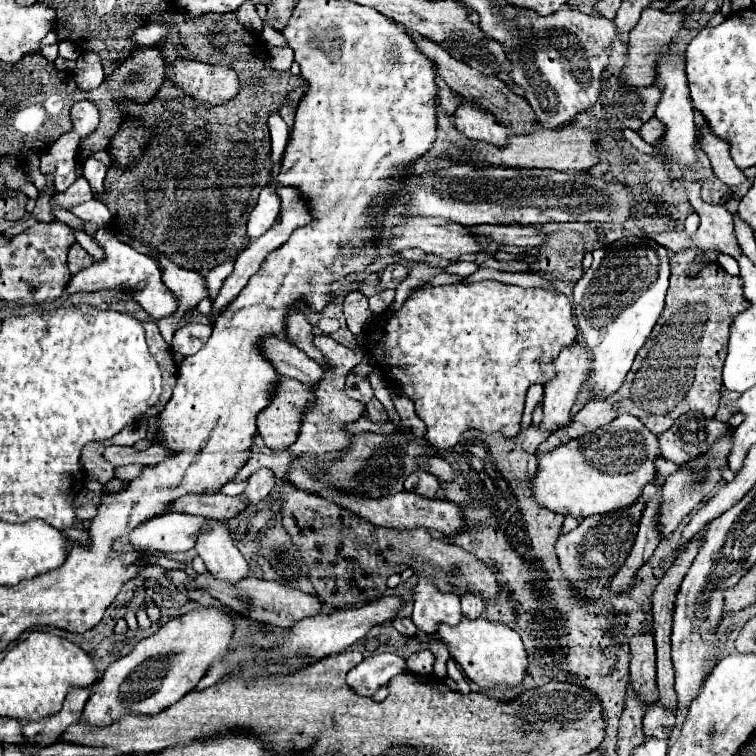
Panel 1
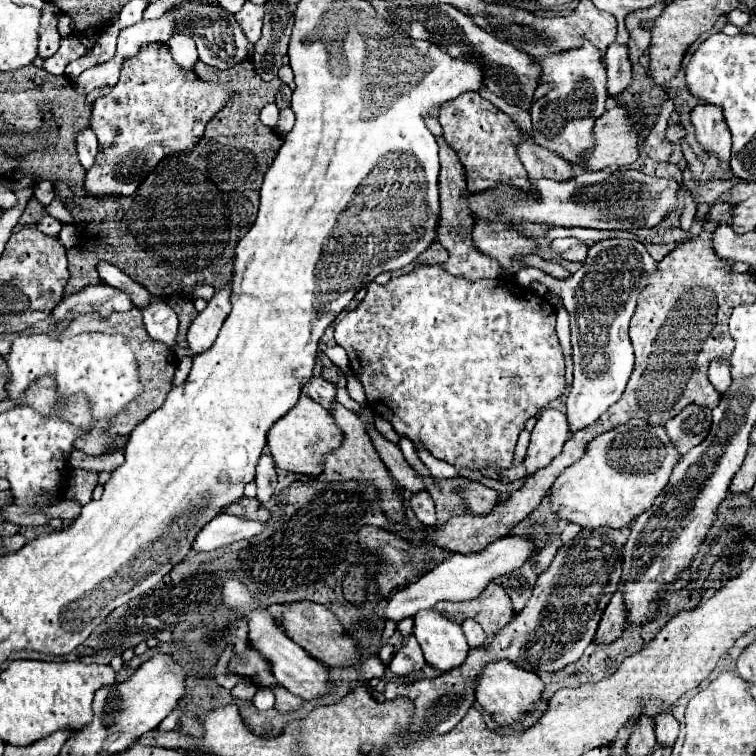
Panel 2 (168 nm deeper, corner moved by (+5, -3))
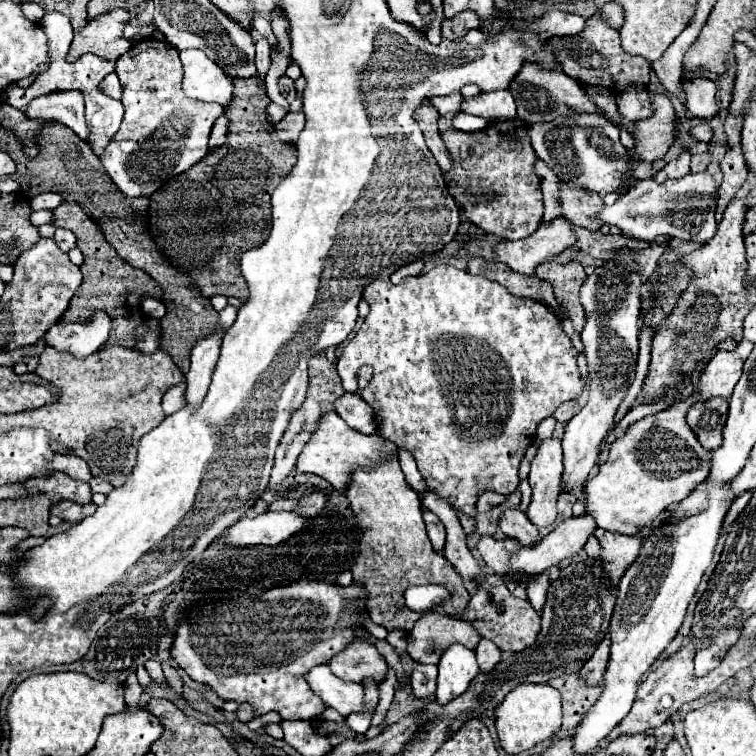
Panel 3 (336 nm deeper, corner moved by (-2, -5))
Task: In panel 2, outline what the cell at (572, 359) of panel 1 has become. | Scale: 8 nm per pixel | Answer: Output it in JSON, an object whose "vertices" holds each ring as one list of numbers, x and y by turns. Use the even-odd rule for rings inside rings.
{"vertices":[[544,409,538,415,538,423,532,429,532,439,528,447,528,455,524,459,526,471,534,473,540,467,546,467,564,447,568,441,568,419,558,409]]}

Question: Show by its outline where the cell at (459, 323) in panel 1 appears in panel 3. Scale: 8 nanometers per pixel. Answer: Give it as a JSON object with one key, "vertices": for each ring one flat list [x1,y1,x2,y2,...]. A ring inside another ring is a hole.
{"vertices":[[437,263,425,275,407,277,399,285,393,285,391,281,377,279,363,291,363,299,369,303,369,315,365,317,365,321,363,321,361,329,357,331,355,339,351,339,345,345,343,355,337,361,337,369,339,369,341,381,343,381,343,389,347,393,361,395,375,409,375,421,377,421,379,435,393,441,399,449,407,449,415,457,417,469,423,475,429,491,433,491,435,495,445,499,457,513,463,513,467,517,475,519,477,517,475,505,477,505,477,499,483,491,495,491,495,493,509,495,519,487,517,469,519,469,521,459,525,457,527,447,535,439,537,425,543,419,551,417,561,403,579,397,581,391,585,389,585,383,583,383,579,367,577,367,577,355,579,355,577,349,573,347,571,339,561,329,559,319,555,317,555,313,547,305,541,305,533,299,515,297,503,285,499,285,495,281,469,275,467,271,455,269,455,267,445,265,445,263],[361,365,371,365,373,367,373,379,365,389,357,387,357,371,359,371]]}

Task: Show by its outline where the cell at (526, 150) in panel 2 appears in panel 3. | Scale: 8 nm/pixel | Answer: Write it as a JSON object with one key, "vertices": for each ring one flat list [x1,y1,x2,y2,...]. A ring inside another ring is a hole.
{"vertices":[[561,183,561,207,563,217,569,217,571,223,585,227,591,233,597,233,603,227,601,221,595,221,599,209,603,209,603,199,595,193,591,195,571,183]]}

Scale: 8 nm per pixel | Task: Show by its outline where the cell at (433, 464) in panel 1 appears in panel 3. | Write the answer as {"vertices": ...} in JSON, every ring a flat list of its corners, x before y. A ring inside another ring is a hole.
{"vertices":[[511,509,503,515,503,519,499,521,501,533,505,537,517,539,521,545,533,545,535,541,539,541,539,531,535,525,529,523,527,515,521,513,519,509]]}

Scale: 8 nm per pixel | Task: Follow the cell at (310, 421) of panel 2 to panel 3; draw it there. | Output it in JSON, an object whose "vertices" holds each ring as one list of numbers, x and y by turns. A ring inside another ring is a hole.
{"vertices":[[327,413,317,423,317,431,311,435,309,443,303,447,297,461,297,471,319,475,327,479,337,491,345,491,347,485,351,483,351,473,355,473,355,469,375,467,381,465,383,461,387,461,387,457,383,455,383,437,363,435,351,429,337,413]]}

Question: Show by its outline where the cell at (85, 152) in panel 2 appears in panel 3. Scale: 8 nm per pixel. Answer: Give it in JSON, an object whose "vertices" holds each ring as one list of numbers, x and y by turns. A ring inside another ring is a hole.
{"vertices":[[57,91,43,97,35,97,27,105,25,115,29,119,59,121,73,129,83,141,87,141,89,137,89,127,83,115,83,93,79,91]]}

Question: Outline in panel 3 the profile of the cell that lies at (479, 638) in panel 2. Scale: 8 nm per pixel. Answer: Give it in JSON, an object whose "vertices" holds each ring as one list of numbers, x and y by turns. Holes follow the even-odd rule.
{"vertices":[[481,639,479,641,479,647,477,647,475,655,477,655,477,663,479,663,481,671,491,671,501,661,499,647,493,641,489,641,489,639]]}

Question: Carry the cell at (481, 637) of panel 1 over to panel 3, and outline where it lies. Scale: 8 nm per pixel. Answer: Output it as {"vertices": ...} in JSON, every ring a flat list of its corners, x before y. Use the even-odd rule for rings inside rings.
{"vertices":[[525,683,513,689,505,701,495,709,495,723,497,723,497,735,501,747,511,753,523,753,541,741,553,737,561,729,561,695,557,689,549,685,533,685]]}

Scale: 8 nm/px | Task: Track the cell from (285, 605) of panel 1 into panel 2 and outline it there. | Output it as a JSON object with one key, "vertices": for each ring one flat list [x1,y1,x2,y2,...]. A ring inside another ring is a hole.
{"vertices":[[296,601,296,603,284,605,284,615,278,617,278,625,294,643,298,643,302,649,306,649,312,657,316,657,324,665,346,667,356,663,356,659,360,657,356,651,356,645,348,637,342,637,344,627,340,625,340,621,320,603]]}

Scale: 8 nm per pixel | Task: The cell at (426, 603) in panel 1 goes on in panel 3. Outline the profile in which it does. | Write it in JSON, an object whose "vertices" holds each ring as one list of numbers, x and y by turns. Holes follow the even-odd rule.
{"vertices":[[459,643,451,645,443,653,439,663,435,701,439,705,447,705,455,697,463,695,471,687,471,681,477,675,479,675,479,665,475,661,475,653]]}

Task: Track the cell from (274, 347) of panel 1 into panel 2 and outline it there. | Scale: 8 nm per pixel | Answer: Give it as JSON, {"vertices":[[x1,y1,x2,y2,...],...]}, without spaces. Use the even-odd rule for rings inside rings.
{"vertices":[[314,375,312,379,308,379,308,383,304,383,302,393,312,397,314,401,318,401,322,407,330,409,330,403,332,403,332,399,336,395,336,389,326,379,320,379,320,375]]}

